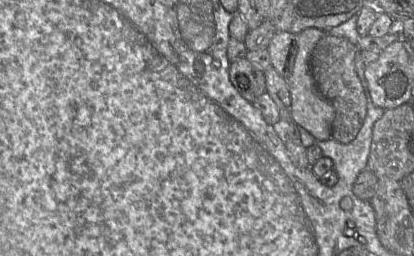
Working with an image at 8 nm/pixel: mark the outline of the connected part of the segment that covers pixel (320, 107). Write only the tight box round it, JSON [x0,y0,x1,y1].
[287,28,335,141]

